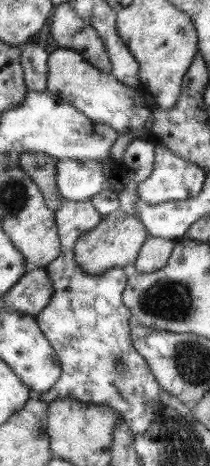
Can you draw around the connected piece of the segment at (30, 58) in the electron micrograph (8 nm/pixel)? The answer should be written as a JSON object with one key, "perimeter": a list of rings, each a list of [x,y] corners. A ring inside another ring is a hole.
{"perimeter":[[[36,38],[19,47],[22,50],[21,64],[27,89],[37,92],[46,90],[49,72],[48,49],[40,47]]]}

